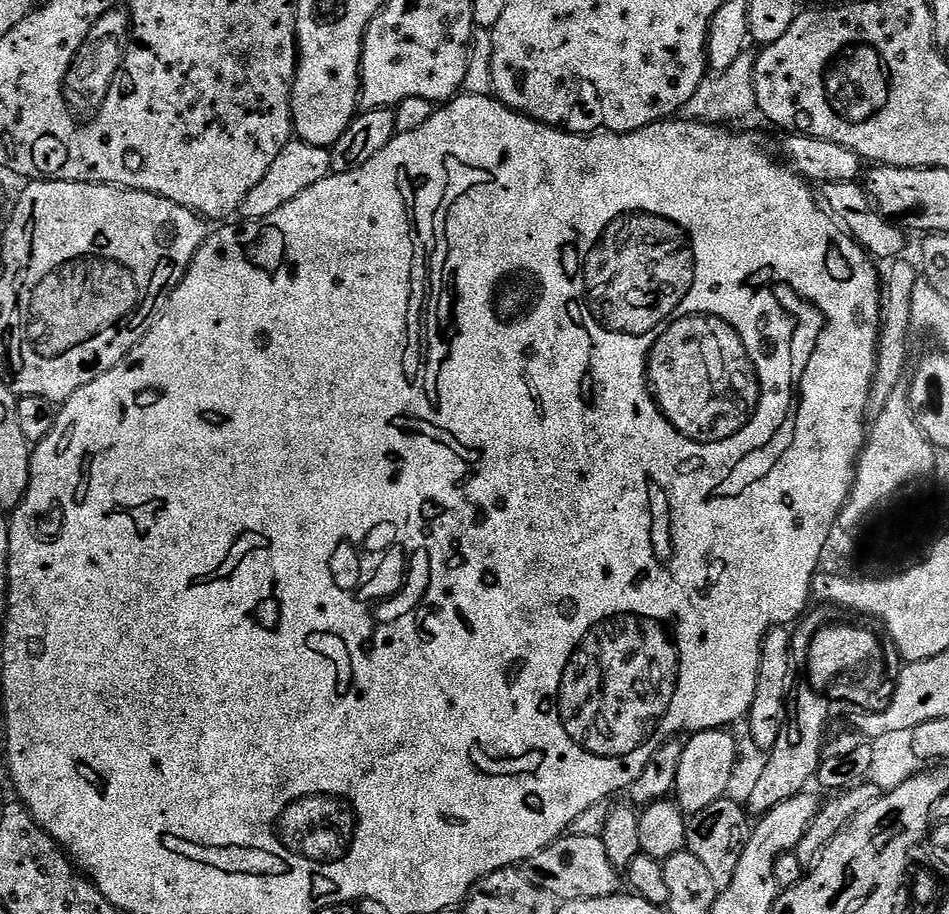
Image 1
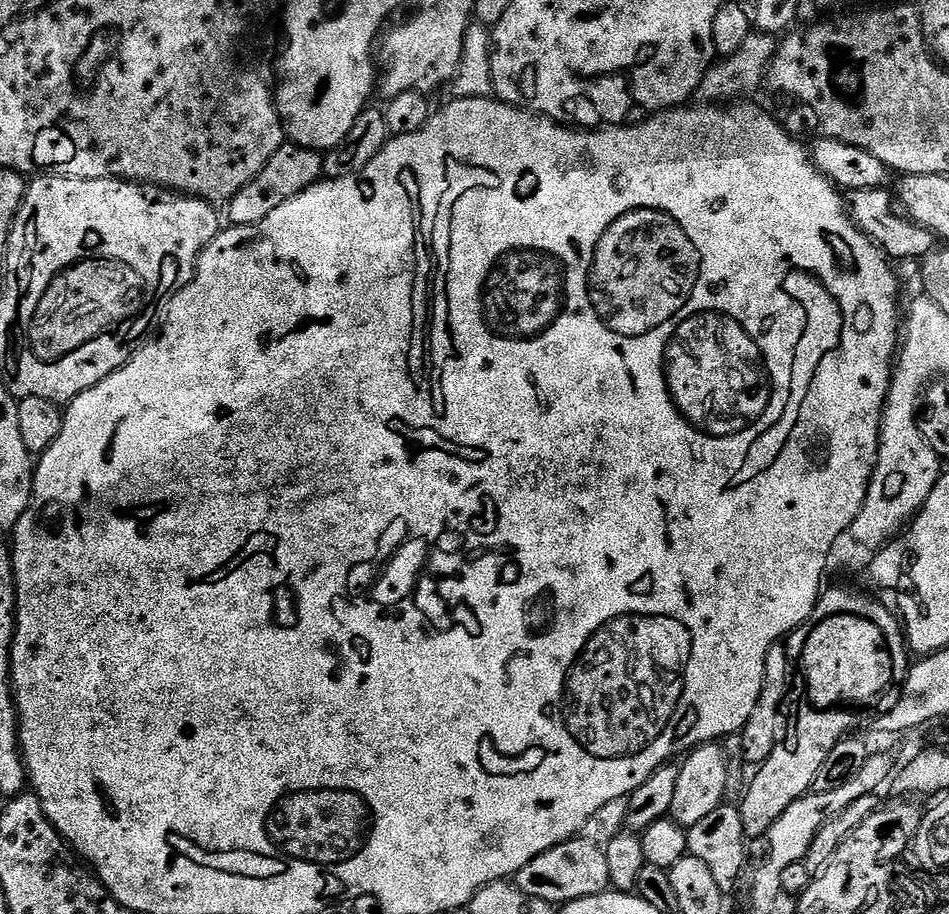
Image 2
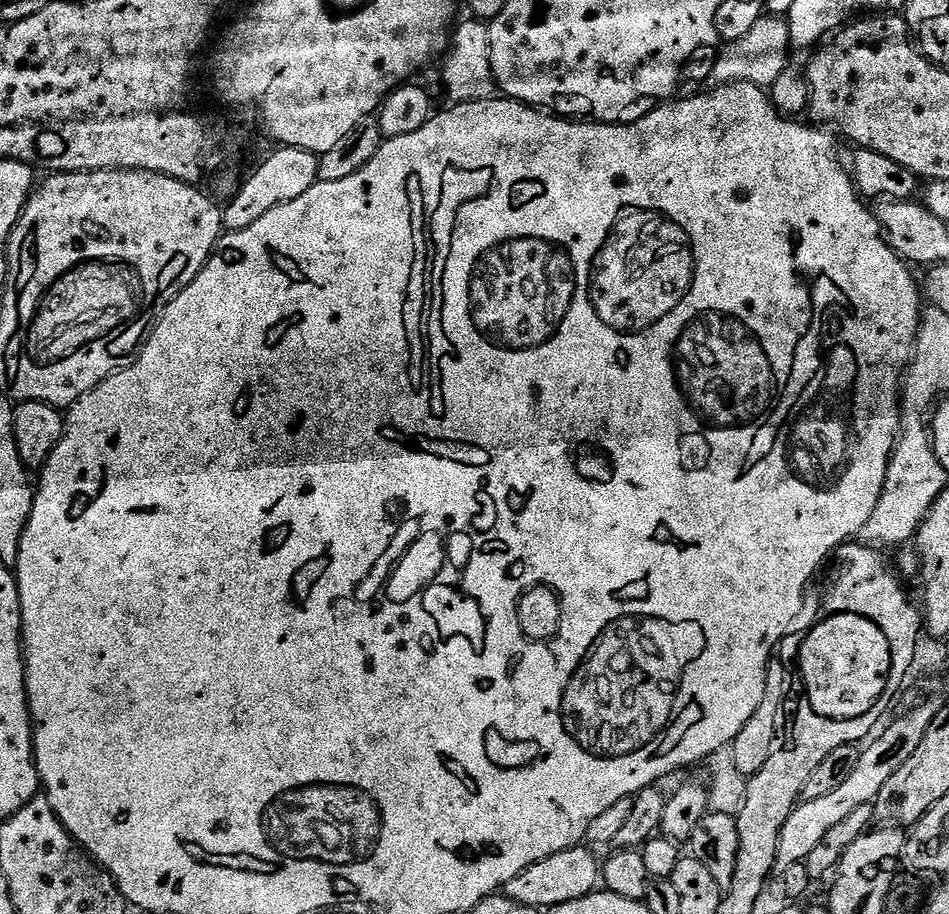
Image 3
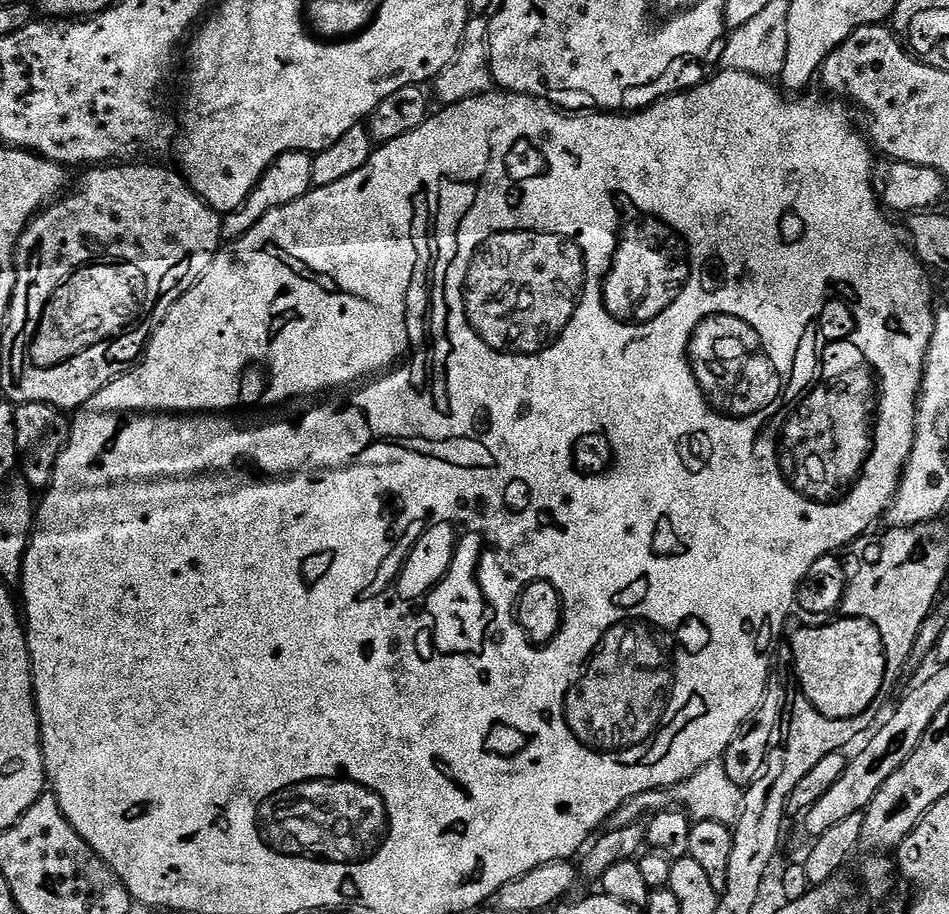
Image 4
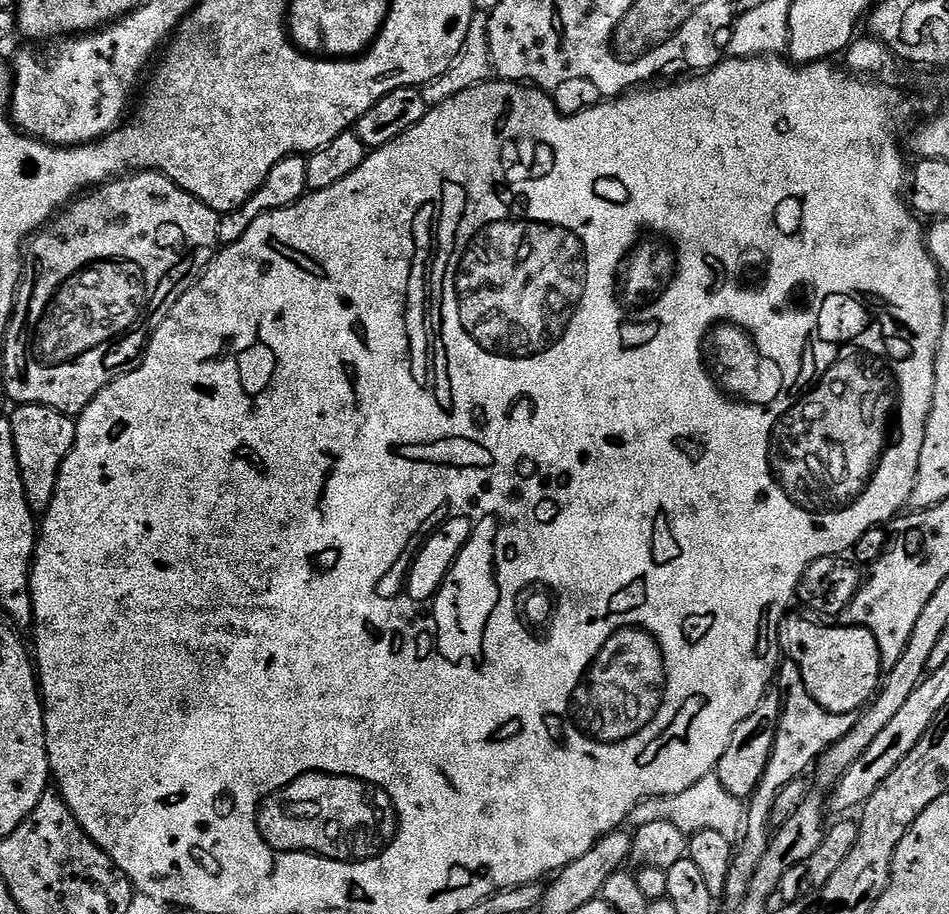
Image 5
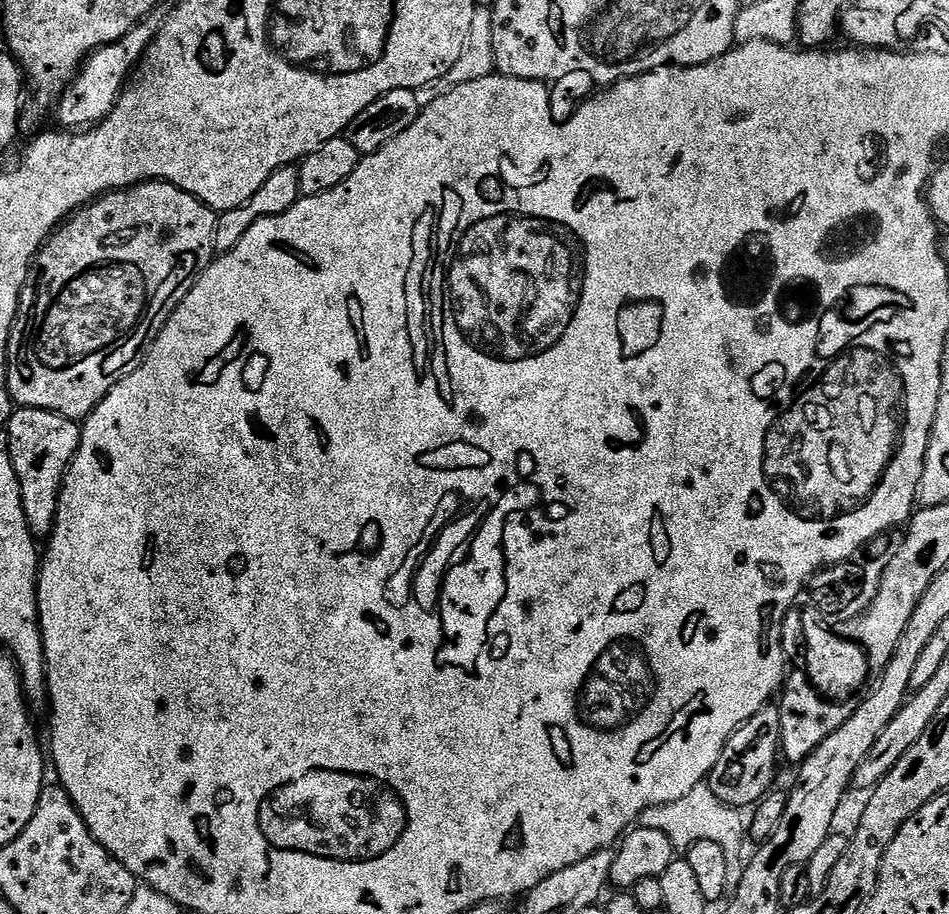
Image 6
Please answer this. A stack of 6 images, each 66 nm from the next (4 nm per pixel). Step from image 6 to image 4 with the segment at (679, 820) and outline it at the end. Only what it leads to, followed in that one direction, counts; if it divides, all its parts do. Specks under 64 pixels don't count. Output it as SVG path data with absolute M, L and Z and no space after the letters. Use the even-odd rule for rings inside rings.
M723 759L711 760L690 779L684 780L674 787L661 788L658 791L643 791L642 794L636 794L633 798L627 799L619 810L609 817L608 826L610 830L624 829L626 826L639 823L643 819L642 814L648 816L669 811L675 806L683 806L683 809L693 821L718 821L732 826L735 825L736 820L742 814L743 801L743 787L730 781L729 775L726 774Z

